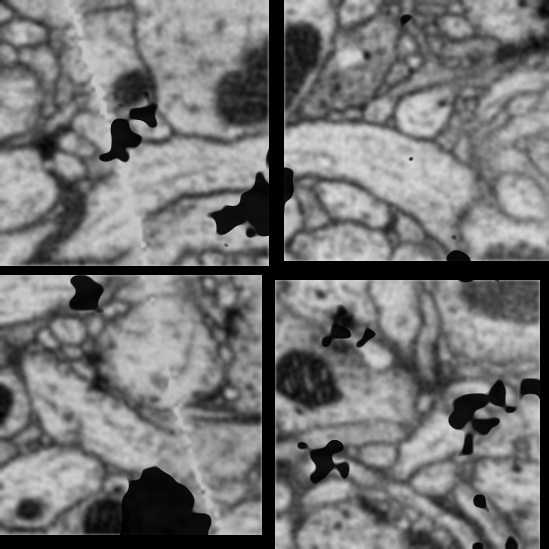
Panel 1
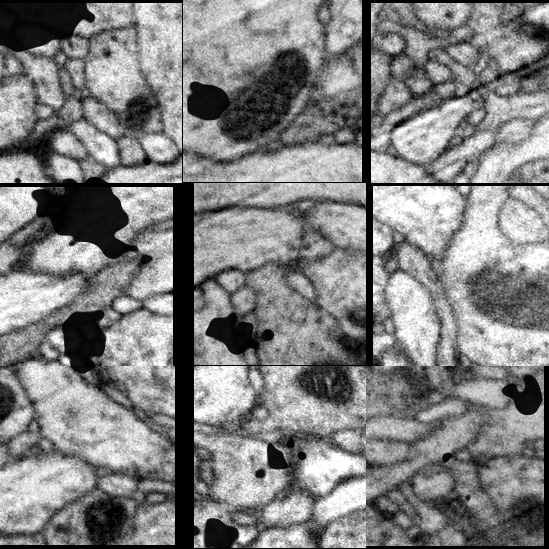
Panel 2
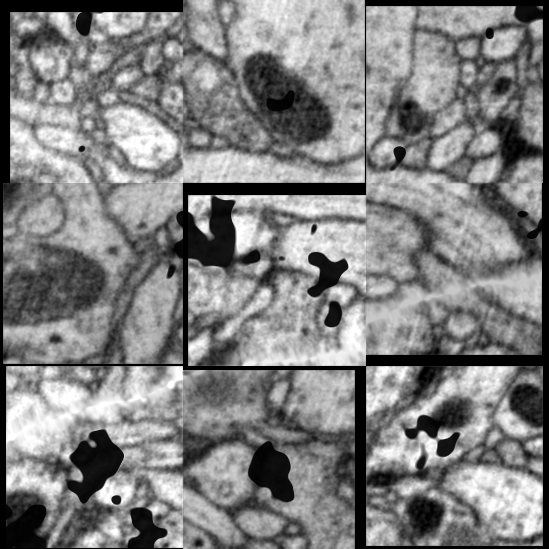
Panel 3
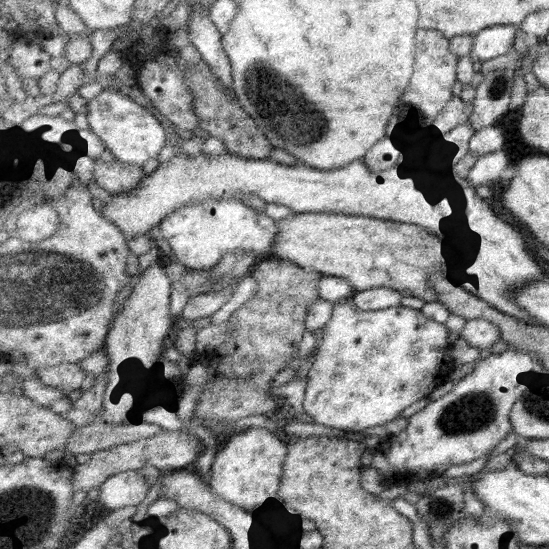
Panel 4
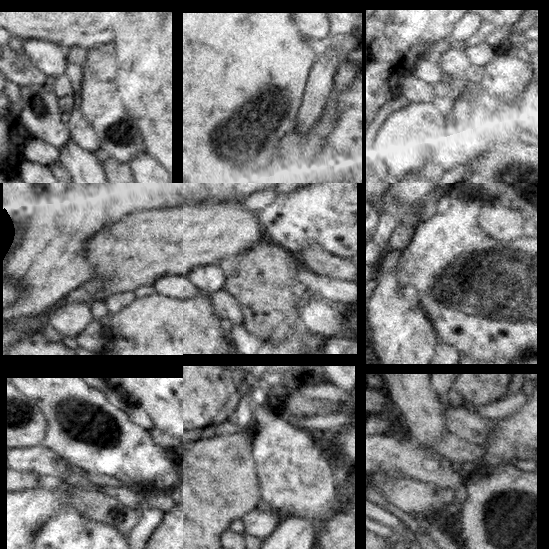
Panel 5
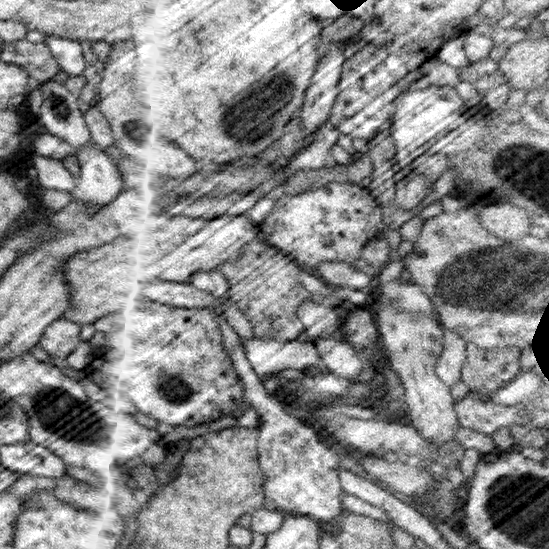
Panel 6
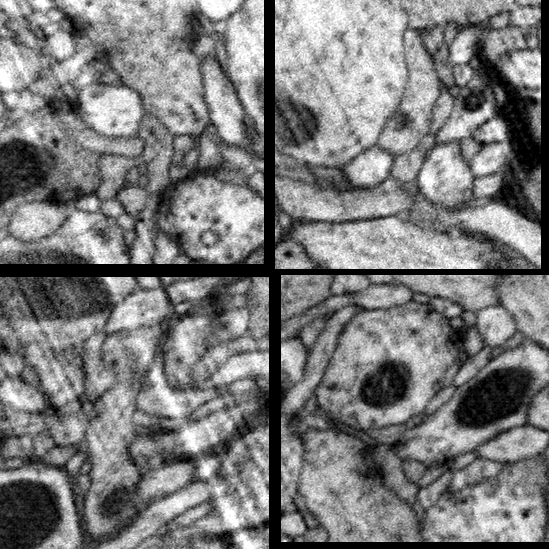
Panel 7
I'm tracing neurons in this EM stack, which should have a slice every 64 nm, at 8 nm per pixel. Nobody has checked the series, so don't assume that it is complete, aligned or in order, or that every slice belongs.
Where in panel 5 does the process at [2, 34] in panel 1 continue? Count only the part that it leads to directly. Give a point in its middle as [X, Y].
[49, 58]

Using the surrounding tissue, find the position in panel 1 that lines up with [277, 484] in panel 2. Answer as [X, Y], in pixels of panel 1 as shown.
[251, 463]

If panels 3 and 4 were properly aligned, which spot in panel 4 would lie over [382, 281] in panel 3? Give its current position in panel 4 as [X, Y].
[383, 294]

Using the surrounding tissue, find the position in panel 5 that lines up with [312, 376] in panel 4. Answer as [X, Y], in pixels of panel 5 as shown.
[230, 374]

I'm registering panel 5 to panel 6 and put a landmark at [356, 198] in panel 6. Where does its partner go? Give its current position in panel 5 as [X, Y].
[351, 191]

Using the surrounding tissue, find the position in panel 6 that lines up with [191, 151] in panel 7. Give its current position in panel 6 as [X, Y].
[347, 155]

